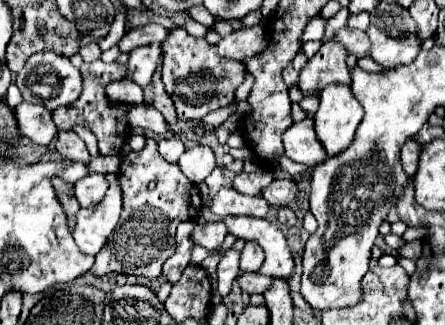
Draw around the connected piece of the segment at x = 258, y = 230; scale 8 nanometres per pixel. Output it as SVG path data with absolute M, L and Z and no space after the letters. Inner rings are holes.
M235 215L223 217L221 221L227 225L229 235L253 239L263 247L265 263L261 265L259 273L267 273L268 276L279 279L291 277L295 263L287 247L285 235L277 225L259 217L235 217Z

